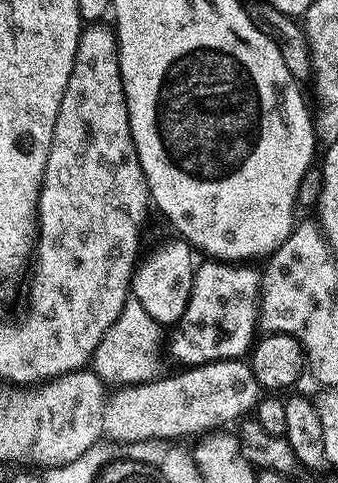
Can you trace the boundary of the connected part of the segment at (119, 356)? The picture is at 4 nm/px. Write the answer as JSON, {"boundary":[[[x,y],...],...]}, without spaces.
{"boundary":[[[129,297],[122,305],[122,313],[118,313],[118,321],[114,321],[114,325],[110,325],[110,329],[106,329],[95,355],[90,360],[91,366],[108,385],[147,383],[148,380],[157,378],[156,353],[159,345],[160,348],[162,345],[160,331],[162,331],[162,325],[158,321],[154,321],[154,317],[150,317],[150,313],[146,313],[146,309],[142,309],[142,301]]]}

